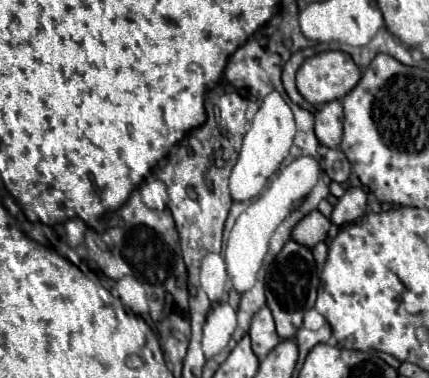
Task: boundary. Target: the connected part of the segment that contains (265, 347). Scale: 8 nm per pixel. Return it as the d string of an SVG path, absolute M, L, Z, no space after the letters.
M267 306L253 316L249 338L251 338L251 348L259 360L265 358L279 344L279 336L275 334L275 322Z

